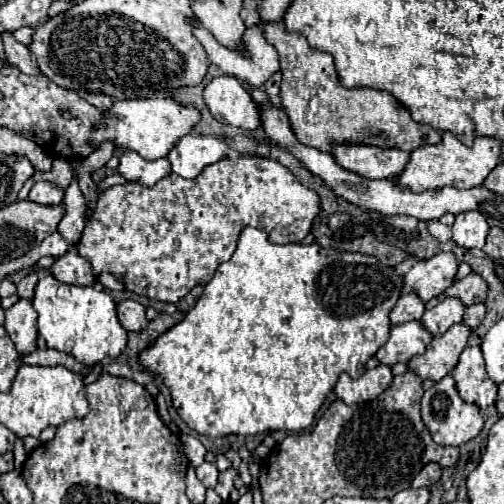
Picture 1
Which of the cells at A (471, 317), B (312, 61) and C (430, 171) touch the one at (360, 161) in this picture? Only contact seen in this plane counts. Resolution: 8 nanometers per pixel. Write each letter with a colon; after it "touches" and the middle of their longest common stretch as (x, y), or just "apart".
A: apart
B: touches (370, 144)
C: touches (403, 167)

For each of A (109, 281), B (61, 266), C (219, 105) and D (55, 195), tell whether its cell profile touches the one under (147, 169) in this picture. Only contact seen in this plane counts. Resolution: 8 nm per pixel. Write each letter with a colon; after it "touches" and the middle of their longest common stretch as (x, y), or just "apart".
A: apart
B: apart
C: apart
D: apart

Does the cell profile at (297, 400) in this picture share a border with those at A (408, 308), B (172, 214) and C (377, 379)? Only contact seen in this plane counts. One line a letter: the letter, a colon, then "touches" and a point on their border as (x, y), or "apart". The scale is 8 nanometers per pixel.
A: touches (391, 310)
B: touches (237, 241)
C: touches (348, 375)

